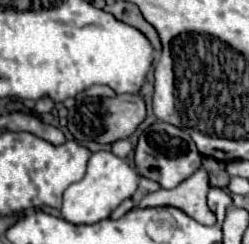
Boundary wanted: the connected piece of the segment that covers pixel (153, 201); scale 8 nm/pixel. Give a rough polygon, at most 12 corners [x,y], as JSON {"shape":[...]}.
{"shape":[[198,169],[174,189],[148,193],[138,207],[172,205],[202,225],[216,217],[206,195],[210,179]]}

